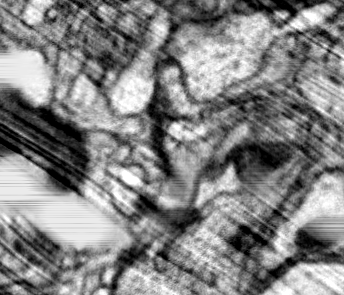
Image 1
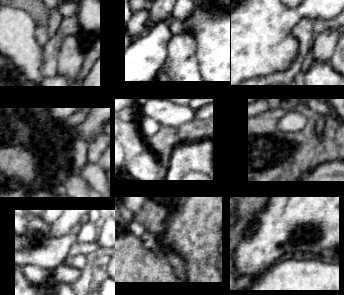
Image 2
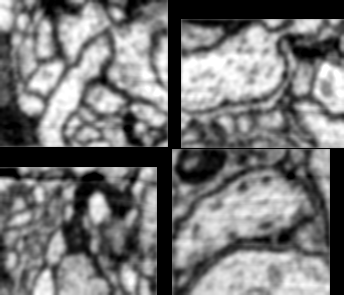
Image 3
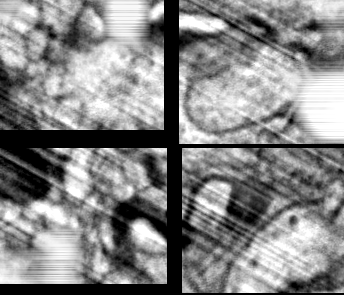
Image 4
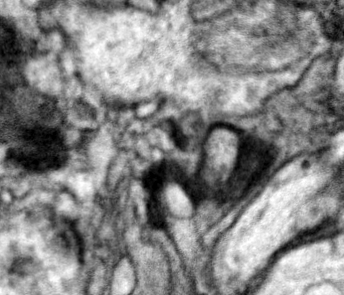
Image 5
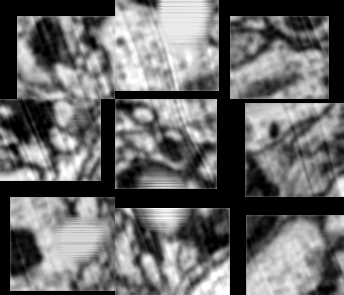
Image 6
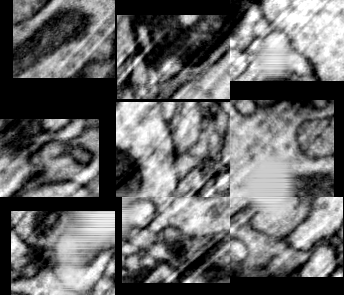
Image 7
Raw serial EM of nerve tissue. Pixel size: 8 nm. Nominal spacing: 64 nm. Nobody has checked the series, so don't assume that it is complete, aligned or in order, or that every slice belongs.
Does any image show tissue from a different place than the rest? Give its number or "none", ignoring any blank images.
none

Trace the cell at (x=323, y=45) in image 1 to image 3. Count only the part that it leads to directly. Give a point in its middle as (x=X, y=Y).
(x=302, y=84)

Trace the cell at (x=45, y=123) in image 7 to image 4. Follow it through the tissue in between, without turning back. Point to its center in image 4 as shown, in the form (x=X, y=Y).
(x=335, y=194)

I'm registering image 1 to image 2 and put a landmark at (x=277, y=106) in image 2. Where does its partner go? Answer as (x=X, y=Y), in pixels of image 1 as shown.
(x=254, y=115)

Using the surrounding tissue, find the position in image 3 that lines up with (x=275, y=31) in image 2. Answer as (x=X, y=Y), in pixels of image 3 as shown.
(x=259, y=51)

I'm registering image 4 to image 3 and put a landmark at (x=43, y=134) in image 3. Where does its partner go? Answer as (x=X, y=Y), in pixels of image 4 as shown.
(x=68, y=172)

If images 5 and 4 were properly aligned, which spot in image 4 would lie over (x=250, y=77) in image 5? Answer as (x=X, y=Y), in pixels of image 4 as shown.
(x=244, y=129)

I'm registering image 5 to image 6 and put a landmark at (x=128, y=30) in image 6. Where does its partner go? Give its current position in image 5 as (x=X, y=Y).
(x=116, y=32)

